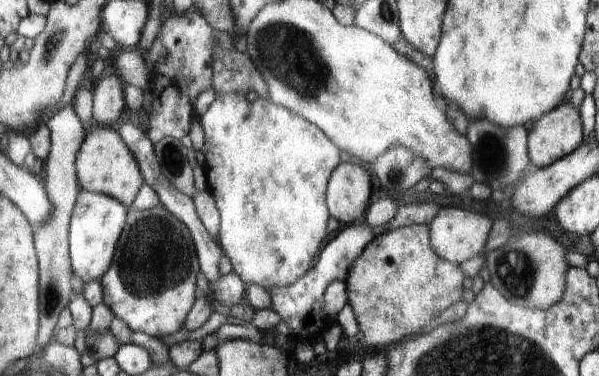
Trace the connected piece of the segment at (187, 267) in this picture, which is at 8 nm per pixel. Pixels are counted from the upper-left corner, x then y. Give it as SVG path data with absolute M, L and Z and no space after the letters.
M163 205L144 211L129 207L127 222L117 241L113 262L105 276L99 280L102 284L102 303L132 331L141 331L158 339L177 332L187 322L195 304L195 280L199 274L195 245L189 228Z

